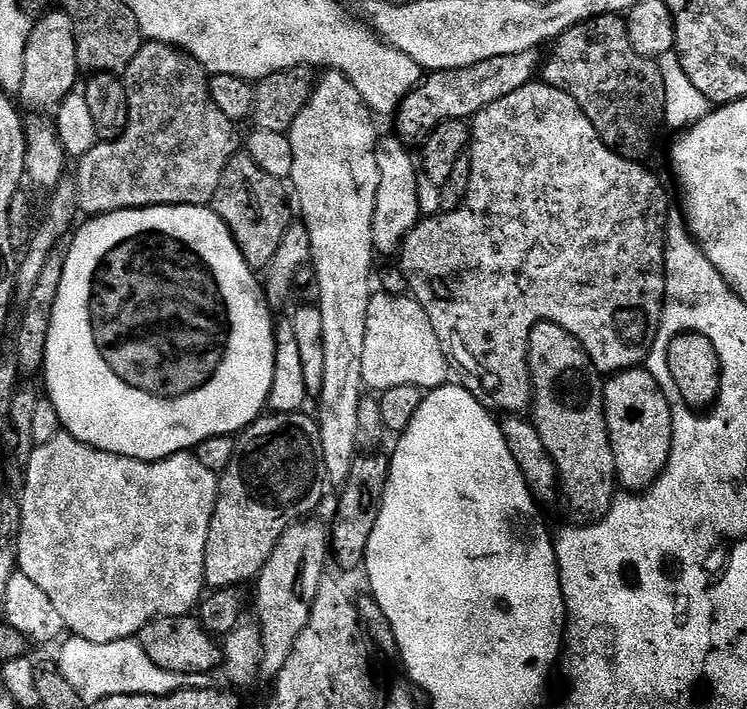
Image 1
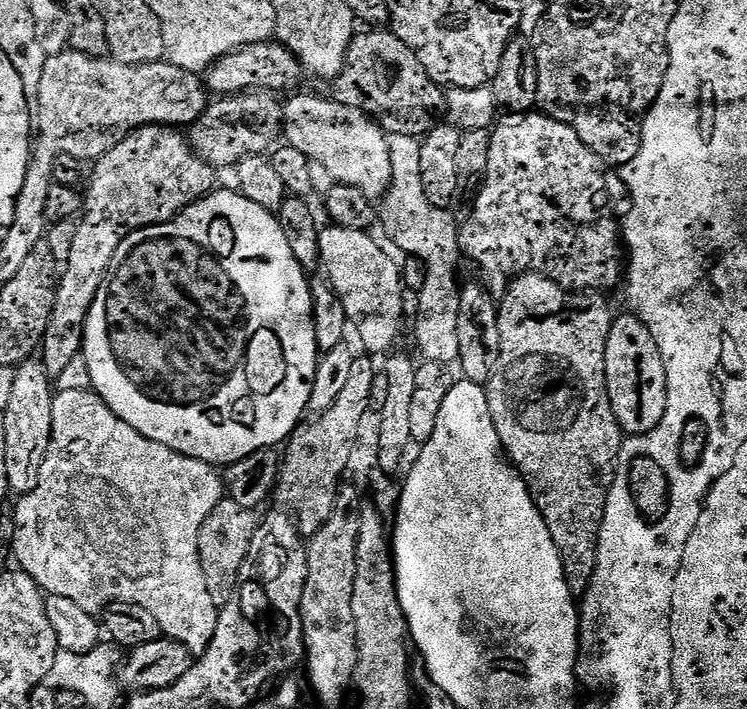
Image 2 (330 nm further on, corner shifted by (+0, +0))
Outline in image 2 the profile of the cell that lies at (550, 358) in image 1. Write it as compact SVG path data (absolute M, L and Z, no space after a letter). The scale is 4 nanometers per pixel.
M525 272L517 276L507 285L503 293L504 301L498 304L500 321L500 357L498 366L486 380L488 405L494 426L498 430L500 447L506 453L513 468L523 476L528 484L532 500L538 506L546 526L550 530L550 538L554 538L554 546L558 546L558 554L562 558L562 566L566 574L566 582L570 586L573 596L580 598L588 590L592 581L594 566L598 562L598 542L600 541L600 527L604 521L604 507L616 477L616 463L620 461L620 448L626 439L626 434L620 429L618 418L614 418L614 406L610 402L610 394L606 386L606 338L610 338L610 326L614 319L614 311L608 305L608 300L600 290L569 290L557 280L551 280L539 272Z

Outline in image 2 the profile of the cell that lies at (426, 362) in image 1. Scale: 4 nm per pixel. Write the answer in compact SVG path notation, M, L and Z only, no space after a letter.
M341 224L321 227L320 261L322 269L328 275L327 283L345 307L347 319L353 325L356 323L356 332L360 335L361 342L369 348L365 349L372 354L387 353L404 328L404 284L400 281L399 266L384 253L383 246L368 234L363 228L347 228Z

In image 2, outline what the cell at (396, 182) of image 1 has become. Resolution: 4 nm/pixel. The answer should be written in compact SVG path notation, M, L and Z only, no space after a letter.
M292 96L287 97L284 105L283 135L288 135L287 143L293 148L300 148L306 153L308 159L321 163L331 169L337 184L349 184L360 191L361 194L387 192L388 185L392 183L392 163L390 162L389 133L379 128L377 121L368 113L359 108L351 108L340 104L334 98L328 100L324 96Z

